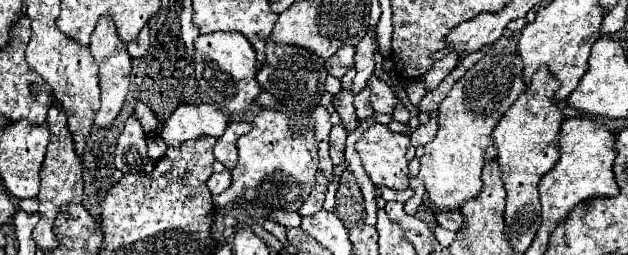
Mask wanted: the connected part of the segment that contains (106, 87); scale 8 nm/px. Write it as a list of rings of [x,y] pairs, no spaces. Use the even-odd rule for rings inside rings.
[[[101,16],[93,34],[91,34],[91,44],[89,44],[95,62],[99,64],[99,86],[101,86],[101,108],[95,114],[95,124],[99,128],[111,126],[115,116],[119,114],[125,94],[129,90],[129,74],[131,74],[131,56],[125,50],[125,44],[119,40],[119,34],[115,30],[113,18],[111,16]]]

